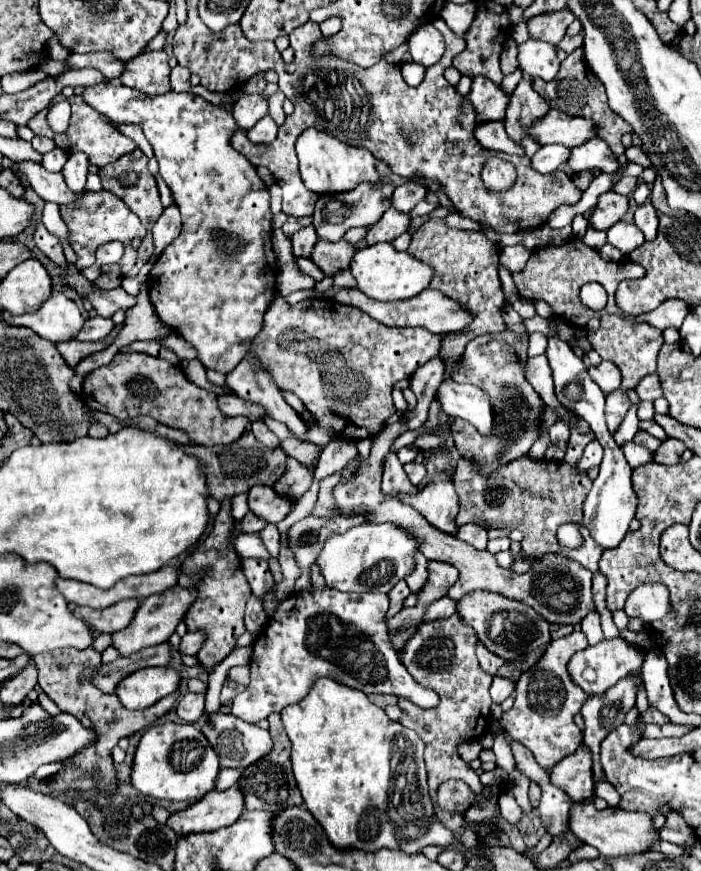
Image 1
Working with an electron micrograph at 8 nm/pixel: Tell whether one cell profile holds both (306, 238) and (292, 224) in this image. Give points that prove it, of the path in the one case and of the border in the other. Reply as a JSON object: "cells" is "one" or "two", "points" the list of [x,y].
{"cells":"two","points":[[290,238],[294,234],[296,234],[297,231],[300,231],[303,227],[312,224]]}

